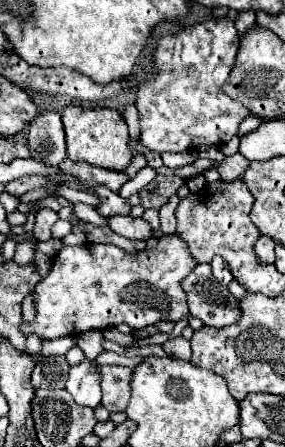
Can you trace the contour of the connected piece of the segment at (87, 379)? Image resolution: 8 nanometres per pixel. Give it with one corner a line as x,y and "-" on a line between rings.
84,359
80,365
70,369
66,391
72,395
72,399
82,405
96,409
100,405
100,375
96,369
90,367
90,359

